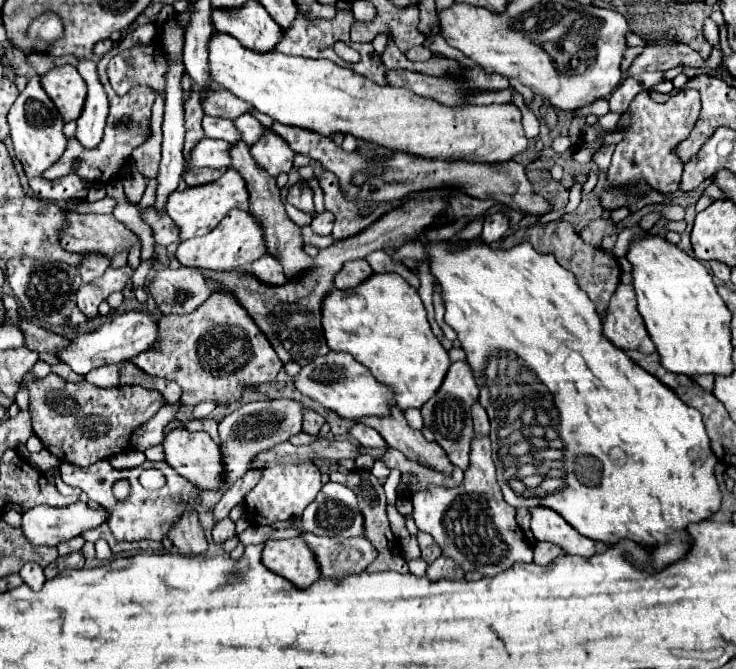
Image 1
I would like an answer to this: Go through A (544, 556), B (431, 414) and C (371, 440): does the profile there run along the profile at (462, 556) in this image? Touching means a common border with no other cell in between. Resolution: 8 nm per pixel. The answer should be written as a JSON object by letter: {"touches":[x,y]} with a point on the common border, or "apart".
{"A":{"touches":[532,553]},"B":{"touches":[469,453]},"C":"apart"}

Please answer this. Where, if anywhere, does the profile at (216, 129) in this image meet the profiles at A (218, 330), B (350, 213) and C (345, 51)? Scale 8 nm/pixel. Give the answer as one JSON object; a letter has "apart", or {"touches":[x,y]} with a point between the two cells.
{"A":"apart","B":"apart","C":"apart"}

